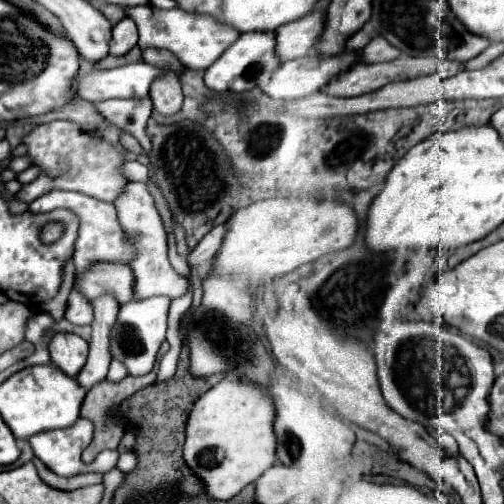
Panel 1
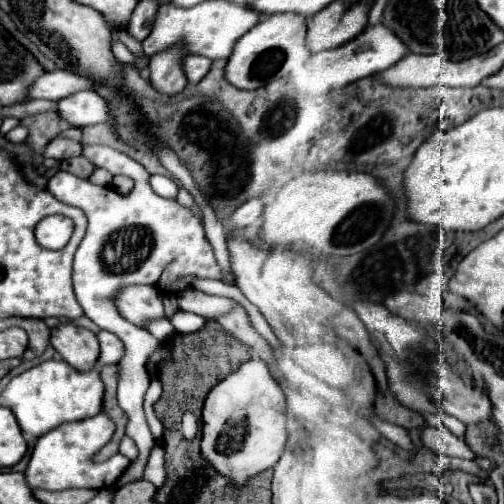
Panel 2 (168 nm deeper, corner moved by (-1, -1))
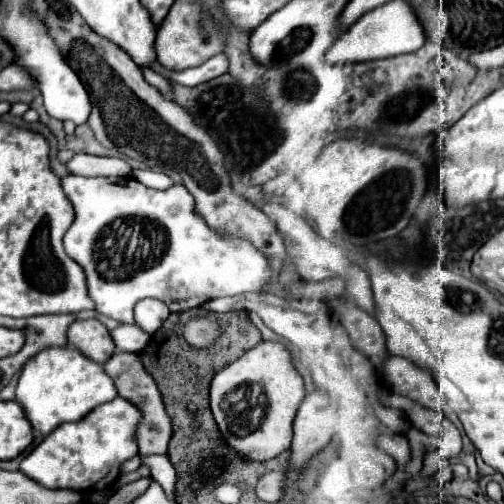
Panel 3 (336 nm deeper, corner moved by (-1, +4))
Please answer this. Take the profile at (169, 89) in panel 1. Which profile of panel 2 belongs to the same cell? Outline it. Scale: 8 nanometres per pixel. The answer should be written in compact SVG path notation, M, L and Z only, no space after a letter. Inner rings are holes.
M170 48L150 58L150 84L156 92L164 96L178 96L188 80L182 70L182 58L186 52L182 48Z

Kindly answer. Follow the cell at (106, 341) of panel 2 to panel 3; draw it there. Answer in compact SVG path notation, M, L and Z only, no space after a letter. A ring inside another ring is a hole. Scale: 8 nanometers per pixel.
M120 325L114 331L110 331L110 335L116 343L116 351L128 351L128 353L142 351L142 347L146 347L150 339L150 335L138 329L138 325Z

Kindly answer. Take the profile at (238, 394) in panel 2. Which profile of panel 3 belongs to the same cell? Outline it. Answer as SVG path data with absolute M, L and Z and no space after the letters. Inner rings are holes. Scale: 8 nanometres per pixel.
M264 341L258 347L246 351L240 359L220 369L210 383L210 407L226 443L252 461L268 461L290 447L292 423L304 395L304 381L292 363L292 353L276 341Z

